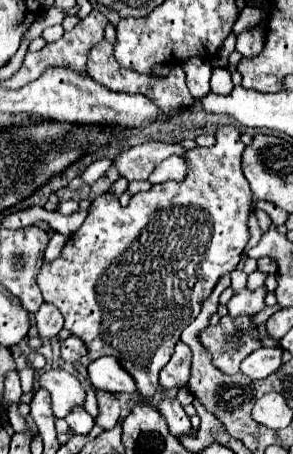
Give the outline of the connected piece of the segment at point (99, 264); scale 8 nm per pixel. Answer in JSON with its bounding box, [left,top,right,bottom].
[37,126,251,402]

